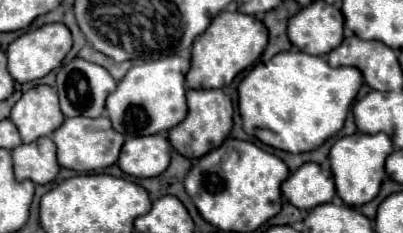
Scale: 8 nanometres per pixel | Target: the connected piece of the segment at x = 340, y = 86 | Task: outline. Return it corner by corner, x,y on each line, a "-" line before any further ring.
280,52
268,62
258,62
238,86
238,110
244,132
292,154
310,152
344,126
360,86
362,74
358,68
332,68
320,56

